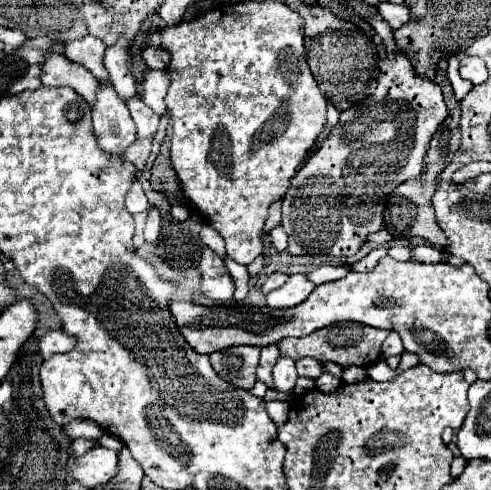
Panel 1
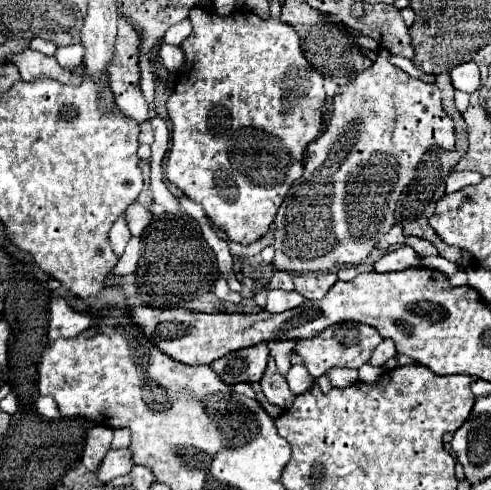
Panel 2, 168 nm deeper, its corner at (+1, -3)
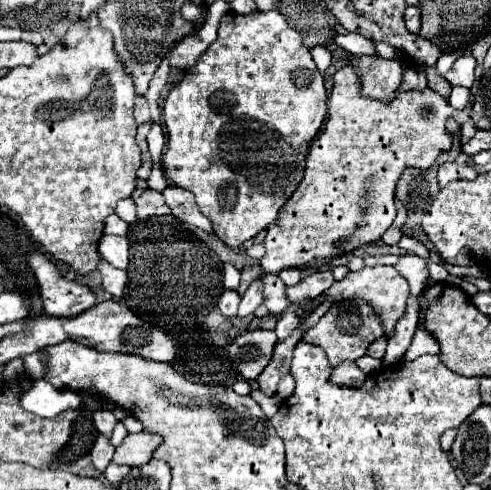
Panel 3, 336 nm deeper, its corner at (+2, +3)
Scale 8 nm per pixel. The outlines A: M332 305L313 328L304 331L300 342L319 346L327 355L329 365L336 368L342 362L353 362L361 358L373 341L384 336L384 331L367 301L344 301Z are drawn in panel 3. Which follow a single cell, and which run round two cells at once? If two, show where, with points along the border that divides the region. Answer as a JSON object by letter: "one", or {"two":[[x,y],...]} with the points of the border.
{"A":"one"}

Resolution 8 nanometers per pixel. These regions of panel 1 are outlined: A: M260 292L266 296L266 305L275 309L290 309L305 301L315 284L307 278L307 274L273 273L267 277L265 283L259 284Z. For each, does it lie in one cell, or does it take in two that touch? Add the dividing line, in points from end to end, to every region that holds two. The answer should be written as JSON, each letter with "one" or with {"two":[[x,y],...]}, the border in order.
{"A":{"two":[[289,275],[284,283],[265,295]]}}

